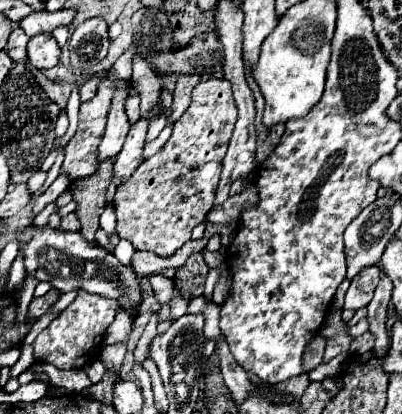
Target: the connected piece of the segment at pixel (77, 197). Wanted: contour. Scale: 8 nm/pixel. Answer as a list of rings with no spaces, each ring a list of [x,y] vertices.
[[[105,160],[103,164],[99,164],[99,168],[93,176],[73,182],[69,188],[73,194],[73,200],[79,204],[75,214],[81,220],[81,234],[87,242],[91,242],[95,246],[97,246],[95,232],[99,228],[99,216],[103,214],[103,210],[107,206],[105,192],[109,188],[111,178],[113,178],[113,162]]]

